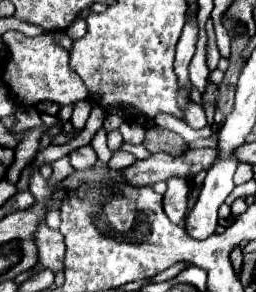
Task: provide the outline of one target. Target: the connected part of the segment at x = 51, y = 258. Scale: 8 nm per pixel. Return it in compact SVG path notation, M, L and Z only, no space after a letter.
M45 222L39 226L37 234L37 248L39 248L39 262L49 266L53 274L63 272L61 268L61 256L65 256L65 242L59 230L51 230Z

